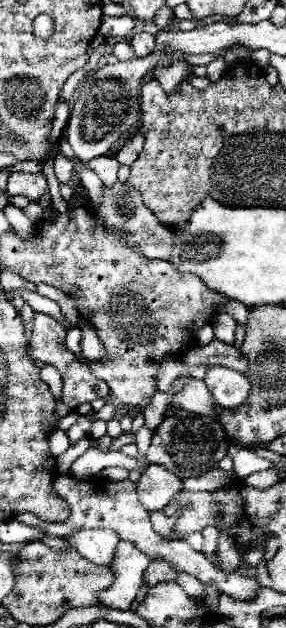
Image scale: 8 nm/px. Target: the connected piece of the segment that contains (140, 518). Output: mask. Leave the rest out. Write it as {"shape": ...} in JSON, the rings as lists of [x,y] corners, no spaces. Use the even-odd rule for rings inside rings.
{"shape":[[[58,475],[54,479],[54,493],[60,495],[69,505],[70,515],[66,521],[61,524],[44,522],[34,514],[28,512],[16,516],[16,519],[27,525],[32,525],[40,529],[43,533],[53,537],[70,535],[74,530],[78,529],[112,529],[112,531],[116,531],[120,535],[120,539],[126,539],[126,541],[134,543],[152,561],[166,561],[172,567],[176,567],[178,571],[194,575],[202,583],[216,583],[216,587],[220,587],[222,593],[228,593],[228,595],[232,595],[236,599],[250,599],[252,595],[256,595],[256,585],[258,585],[256,581],[252,581],[248,577],[242,577],[238,573],[224,573],[224,571],[216,569],[208,561],[208,557],[204,553],[194,551],[192,547],[188,547],[188,543],[170,541],[170,539],[160,537],[154,531],[152,523],[150,523],[150,513],[144,511],[142,503],[138,501],[136,485],[130,479],[114,483],[114,481],[108,481],[108,479],[102,479],[102,477],[92,477],[92,479],[80,481],[80,479],[72,479],[70,475]],[[110,485],[118,487],[116,493],[106,493],[106,489],[98,490],[98,488],[95,488],[110,487]]]}

